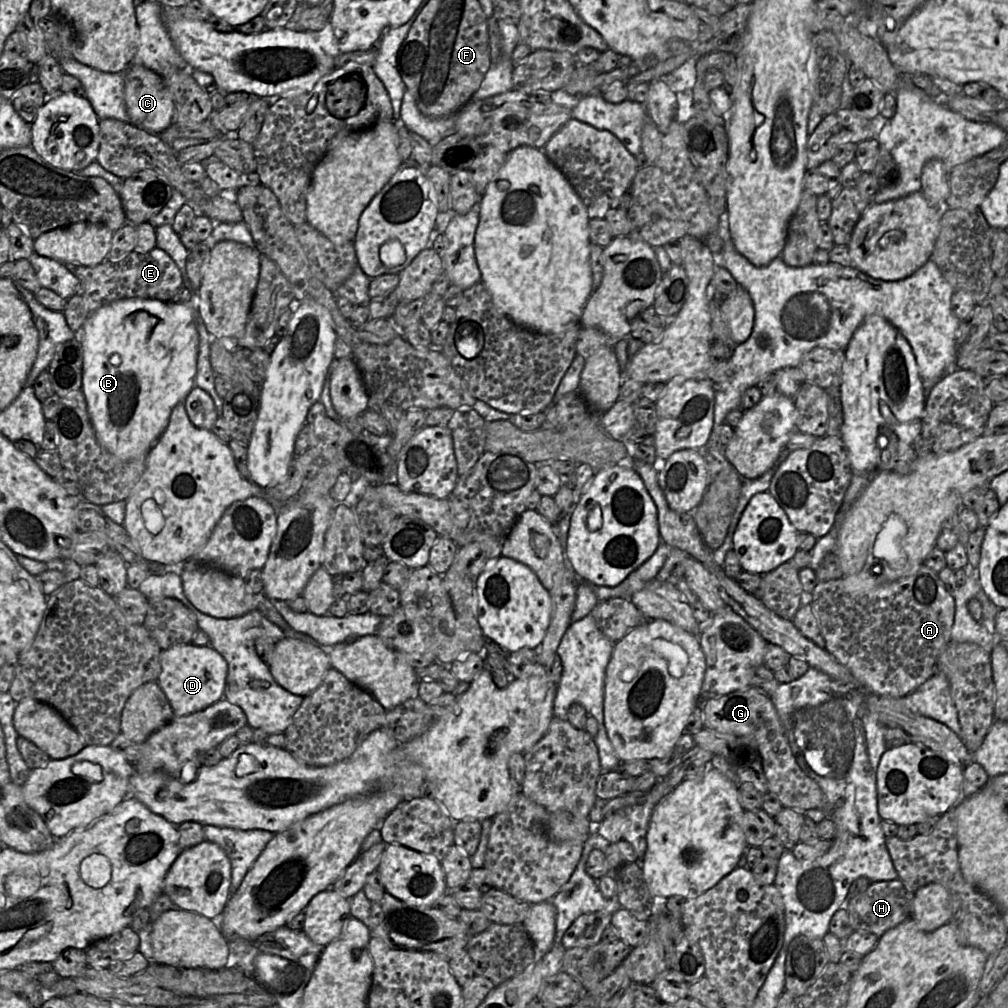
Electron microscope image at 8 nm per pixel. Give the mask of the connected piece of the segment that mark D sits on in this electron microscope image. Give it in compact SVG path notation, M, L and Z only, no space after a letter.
M174 645L160 654L161 672L156 681L164 692L175 717L206 709L224 698L228 665L210 645Z

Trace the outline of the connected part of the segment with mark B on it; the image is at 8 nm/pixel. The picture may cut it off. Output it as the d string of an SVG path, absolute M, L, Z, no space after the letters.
M126 298L101 307L85 320L82 392L100 444L115 456L123 460L148 456L167 428L173 408L196 386L199 335L194 311L192 303Z

